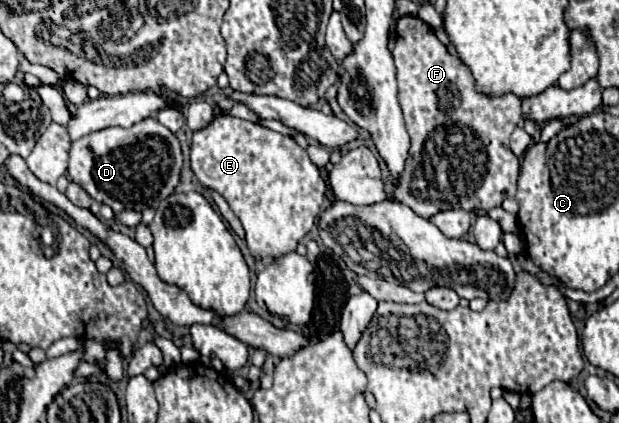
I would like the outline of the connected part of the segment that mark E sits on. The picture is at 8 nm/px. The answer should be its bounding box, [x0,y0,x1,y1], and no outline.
[191,115,325,261]

